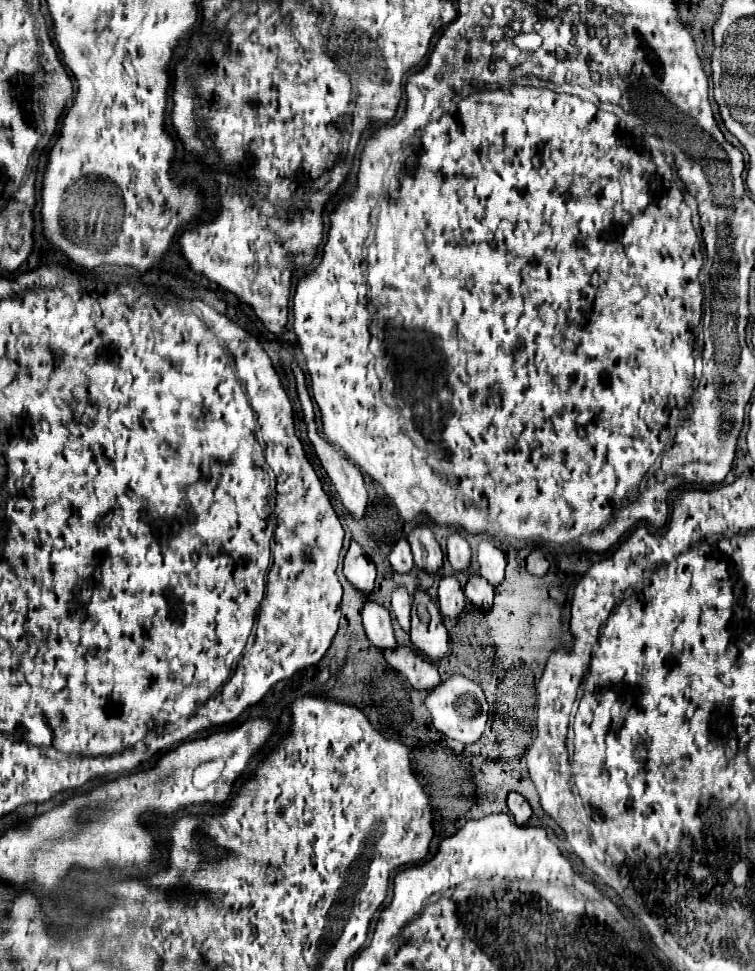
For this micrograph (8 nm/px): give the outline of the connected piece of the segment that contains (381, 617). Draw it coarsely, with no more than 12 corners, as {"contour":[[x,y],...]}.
{"contour":[[364,605],[364,631],[380,651],[396,647],[388,609]]}

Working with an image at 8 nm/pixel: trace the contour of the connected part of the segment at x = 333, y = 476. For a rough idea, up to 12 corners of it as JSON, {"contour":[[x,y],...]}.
{"contour":[[302,399],[308,439],[344,507],[360,521],[368,492],[360,469],[320,437],[312,399]]}

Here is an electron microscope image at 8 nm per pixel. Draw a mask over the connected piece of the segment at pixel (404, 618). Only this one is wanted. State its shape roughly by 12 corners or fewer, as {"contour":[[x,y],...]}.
{"contour":[[404,587],[392,591],[392,611],[408,633],[412,597]]}

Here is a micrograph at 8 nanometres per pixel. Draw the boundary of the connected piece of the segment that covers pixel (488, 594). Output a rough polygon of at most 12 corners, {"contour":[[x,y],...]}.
{"contour":[[480,575],[470,577],[464,593],[472,605],[490,611],[494,587]]}

